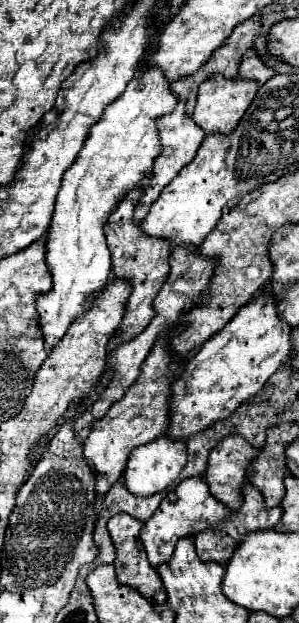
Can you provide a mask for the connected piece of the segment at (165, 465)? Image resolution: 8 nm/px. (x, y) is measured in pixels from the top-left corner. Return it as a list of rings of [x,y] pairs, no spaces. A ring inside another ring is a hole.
[[[156,438],[154,442],[132,450],[124,470],[124,484],[132,496],[148,498],[172,486],[184,466],[186,466],[186,446],[178,446],[178,442],[170,442],[170,438]]]

